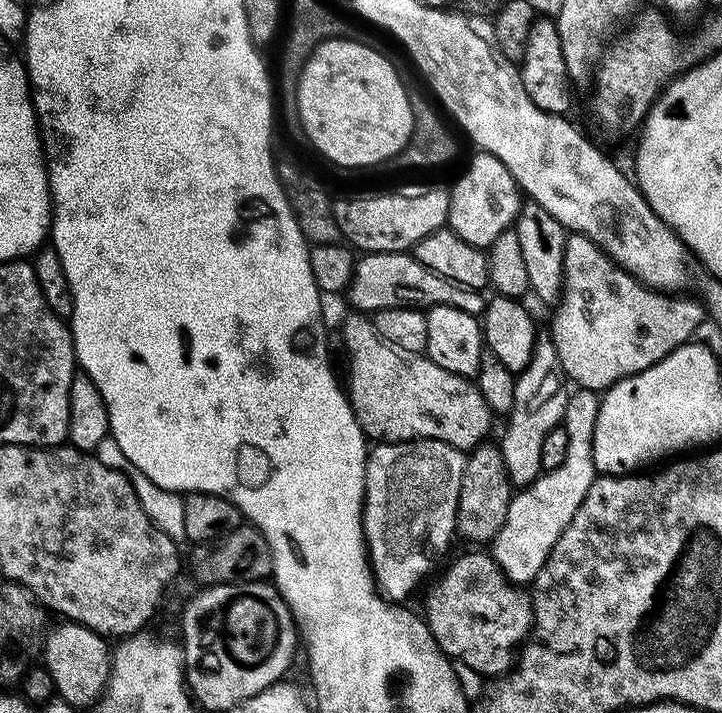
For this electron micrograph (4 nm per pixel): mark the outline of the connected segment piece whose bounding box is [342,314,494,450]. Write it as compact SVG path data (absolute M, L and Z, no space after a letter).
M351 314L344 320L342 331L344 333L346 360L348 360L348 384L346 380L346 391L348 399L352 402L352 409L360 423L360 429L363 430L365 437L372 442L387 442L390 444L399 444L401 440L441 440L450 446L459 448L461 450L471 450L487 441L489 439L488 431L492 428L492 420L494 421L494 414L488 408L486 398L482 398L480 389L476 387L475 383L469 377L455 376L450 374L450 370L442 370L442 366L438 366L432 360L428 359L427 355L417 354L415 352L402 352L399 348L392 347L387 344L378 333L376 327L372 325L371 319L364 314Z

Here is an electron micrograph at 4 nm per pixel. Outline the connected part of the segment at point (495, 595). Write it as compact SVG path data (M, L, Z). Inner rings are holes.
M484 550L468 551L472 552L458 557L437 578L436 585L424 600L422 619L428 625L434 642L449 660L466 663L483 678L495 678L513 667L518 649L532 631L532 597L523 587L508 581L493 555Z

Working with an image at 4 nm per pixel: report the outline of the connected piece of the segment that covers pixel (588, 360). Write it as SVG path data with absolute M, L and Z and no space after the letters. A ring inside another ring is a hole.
M571 233L568 238L567 248L565 254L563 254L563 272L564 272L564 289L561 292L561 299L558 305L555 307L556 317L552 320L552 332L550 332L550 338L554 342L556 347L556 353L560 359L560 365L564 371L565 377L577 389L588 388L590 391L600 394L605 390L617 384L618 381L626 379L628 376L632 376L635 372L641 372L646 370L650 366L654 366L662 358L666 358L669 352L680 348L686 343L689 343L693 339L692 336L700 328L700 323L705 323L706 313L703 303L699 299L696 300L683 300L685 297L680 294L665 294L663 292L655 291L646 287L644 284L637 282L624 268L620 268L613 263L611 259L588 236L584 236L580 233Z

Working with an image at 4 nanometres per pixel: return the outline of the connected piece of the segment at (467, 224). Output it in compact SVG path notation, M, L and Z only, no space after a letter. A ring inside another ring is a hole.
M483 150L475 154L477 156L469 162L468 169L457 178L456 185L451 185L448 197L447 227L456 232L458 238L470 242L478 249L487 250L500 234L515 225L516 217L519 216L522 207L522 193L519 184L510 174L510 170L506 170L506 166L498 162L498 158L494 158L489 152Z

